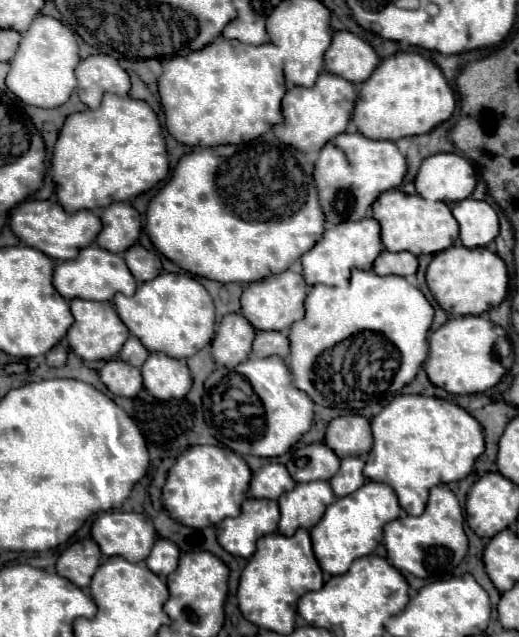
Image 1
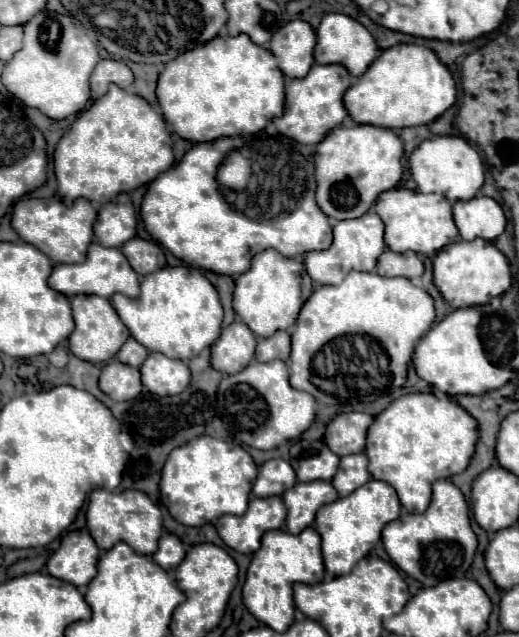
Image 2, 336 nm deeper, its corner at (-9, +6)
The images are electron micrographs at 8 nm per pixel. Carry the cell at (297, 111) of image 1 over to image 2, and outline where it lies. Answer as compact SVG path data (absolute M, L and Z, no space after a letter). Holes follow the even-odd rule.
M314 63L310 67L310 73L302 79L292 79L286 87L286 101L284 101L284 113L282 117L276 117L272 123L276 129L298 141L298 143L318 143L326 133L334 127L338 127L344 117L346 109L342 105L342 97L346 89L350 87L350 73L342 65L318 65Z

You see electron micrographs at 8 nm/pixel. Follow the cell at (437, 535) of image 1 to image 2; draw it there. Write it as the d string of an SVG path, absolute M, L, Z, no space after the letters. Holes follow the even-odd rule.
M450 479L434 481L432 503L424 513L404 515L396 521L390 521L390 525L384 525L382 543L392 563L406 575L420 581L424 587L434 587L446 579L464 577L478 545L470 527L468 503Z

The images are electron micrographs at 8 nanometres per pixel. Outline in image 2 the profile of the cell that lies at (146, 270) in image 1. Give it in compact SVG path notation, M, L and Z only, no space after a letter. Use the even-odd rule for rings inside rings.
M140 237L126 241L126 245L122 245L122 253L126 255L132 269L138 275L154 273L154 271L158 271L166 265L164 251L154 241L146 241L146 239L140 239Z

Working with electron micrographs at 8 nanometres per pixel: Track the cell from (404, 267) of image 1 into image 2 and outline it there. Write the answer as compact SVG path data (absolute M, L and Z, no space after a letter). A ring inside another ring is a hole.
M386 249L378 257L378 275L384 277L406 277L406 279L416 279L424 273L424 265L416 253L394 253Z

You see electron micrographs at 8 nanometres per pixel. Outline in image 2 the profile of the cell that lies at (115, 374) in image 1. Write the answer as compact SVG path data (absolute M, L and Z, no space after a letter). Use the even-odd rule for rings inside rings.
M112 361L102 367L100 389L114 401L130 401L142 391L140 371L120 361Z

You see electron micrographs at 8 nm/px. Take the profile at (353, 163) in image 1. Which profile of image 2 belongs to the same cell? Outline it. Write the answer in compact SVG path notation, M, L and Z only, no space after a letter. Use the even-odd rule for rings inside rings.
M354 125L354 127L334 127L322 143L318 143L314 165L316 165L316 203L332 219L356 219L362 217L376 197L398 185L402 179L402 141L390 129L378 129L374 125Z

